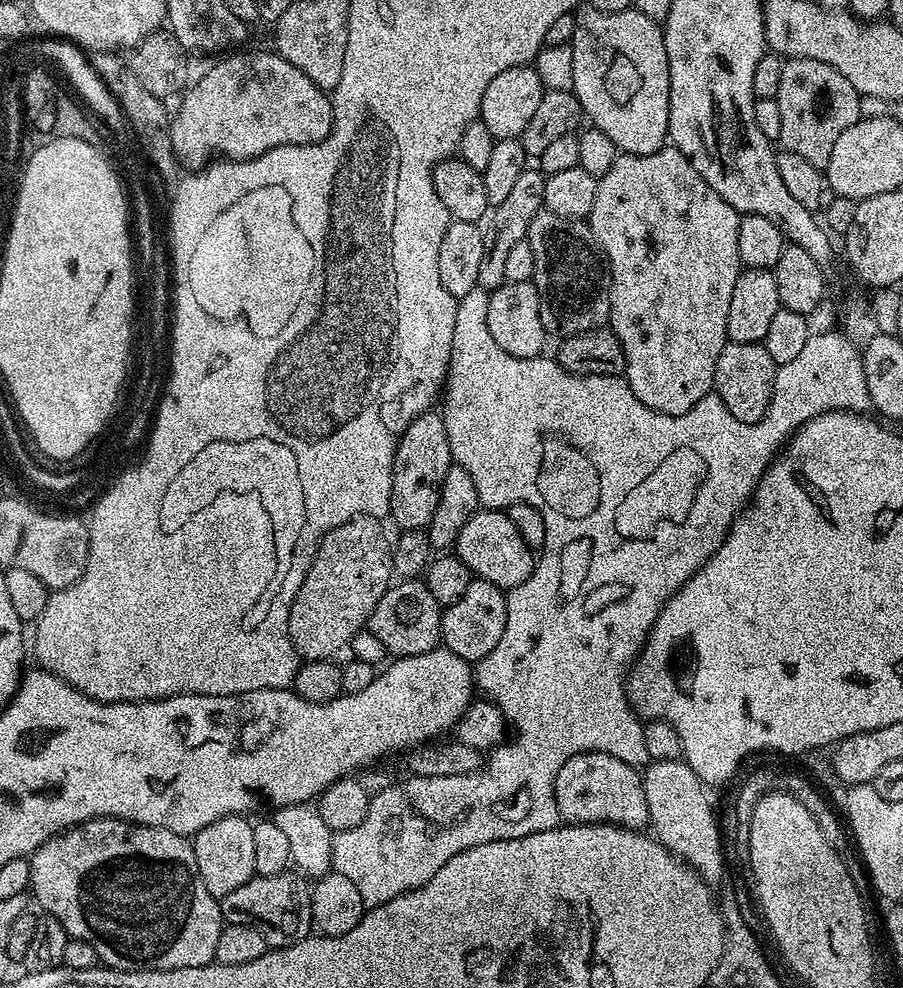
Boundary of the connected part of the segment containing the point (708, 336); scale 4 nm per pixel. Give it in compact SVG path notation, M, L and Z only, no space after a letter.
M675 146L659 148L654 154L642 154L641 156L629 156L627 154L617 155L614 166L610 166L610 170L606 170L606 174L597 179L594 206L592 207L592 213L587 218L587 223L592 229L596 243L600 246L601 253L606 257L606 263L610 273L610 283L608 286L608 293L610 294L610 314L608 315L607 327L616 335L618 342L622 346L622 354L624 355L623 379L627 380L630 390L634 394L634 398L638 398L638 402L642 402L650 410L661 412L667 416L681 416L682 414L686 414L686 410L690 410L695 406L706 393L713 391L716 382L718 354L722 354L724 345L729 343L728 331L726 330L726 317L730 315L730 298L734 294L734 282L738 282L738 278L742 271L740 255L738 254L738 226L740 225L740 218L741 213L736 212L734 206L730 206L730 202L726 202L726 198L722 198L722 194L714 194L714 190L710 190L706 178L702 178L702 174L698 174L698 170L694 170L694 166L690 166L690 162L677 150L677 148L675 148Z

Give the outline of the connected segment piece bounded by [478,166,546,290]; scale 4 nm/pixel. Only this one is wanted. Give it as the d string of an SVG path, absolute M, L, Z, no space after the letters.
M529 166L522 170L509 196L498 202L483 225L484 245L482 246L482 263L478 269L478 285L485 290L500 288L506 283L505 266L510 246L526 239L530 230L530 222L534 222L534 214L544 208L545 175L539 167Z

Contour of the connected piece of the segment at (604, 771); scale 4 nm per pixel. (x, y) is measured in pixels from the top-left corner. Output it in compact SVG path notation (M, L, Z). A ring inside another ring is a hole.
M579 752L566 758L566 762L562 762L562 770L558 770L558 778L554 778L554 798L564 824L615 824L618 828L633 830L643 829L648 824L643 775L605 752Z

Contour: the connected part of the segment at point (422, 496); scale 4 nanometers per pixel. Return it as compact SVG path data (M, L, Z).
M429 410L414 418L398 442L392 467L390 520L397 524L397 529L427 529L430 518L434 518L434 510L438 510L442 478L446 478L446 470L452 464L443 415L439 411Z

